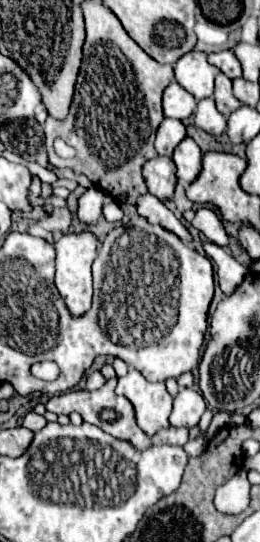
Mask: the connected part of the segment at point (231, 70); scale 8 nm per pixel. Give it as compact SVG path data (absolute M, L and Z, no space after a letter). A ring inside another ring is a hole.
M224 50L224 52L208 54L208 62L214 64L220 72L224 72L230 80L242 76L242 66L240 66L240 62L238 62L238 58L234 56L232 50Z

